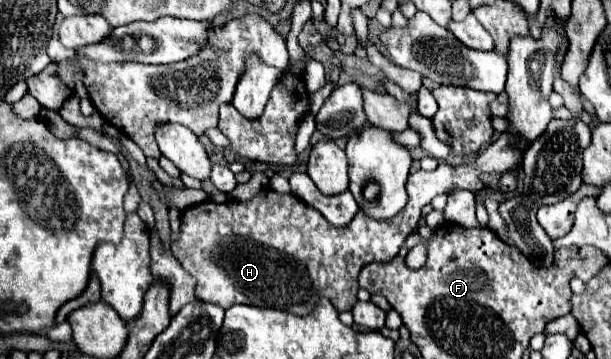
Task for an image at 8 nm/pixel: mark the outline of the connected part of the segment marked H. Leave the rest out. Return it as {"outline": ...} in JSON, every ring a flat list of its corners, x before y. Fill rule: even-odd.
{"outline":[[501,134,483,154,479,154,479,164,439,164,433,172,417,170,409,174,409,200,393,218,375,220,369,218,365,210,359,210,343,228,329,224,321,212,311,210,297,196,279,194,271,188,261,190,247,202,201,202,183,212,181,236,171,244,171,252,197,280,197,298,221,308,249,304,305,316,315,310,321,292,327,290,327,298,337,312,351,310,357,302,357,276,361,268,371,262,391,262,405,238,417,228,425,204,439,194,451,194,455,190,477,192,483,188,483,182,479,180,481,172,513,170,513,166,519,164,519,158,521,152,513,146,511,136]]}

